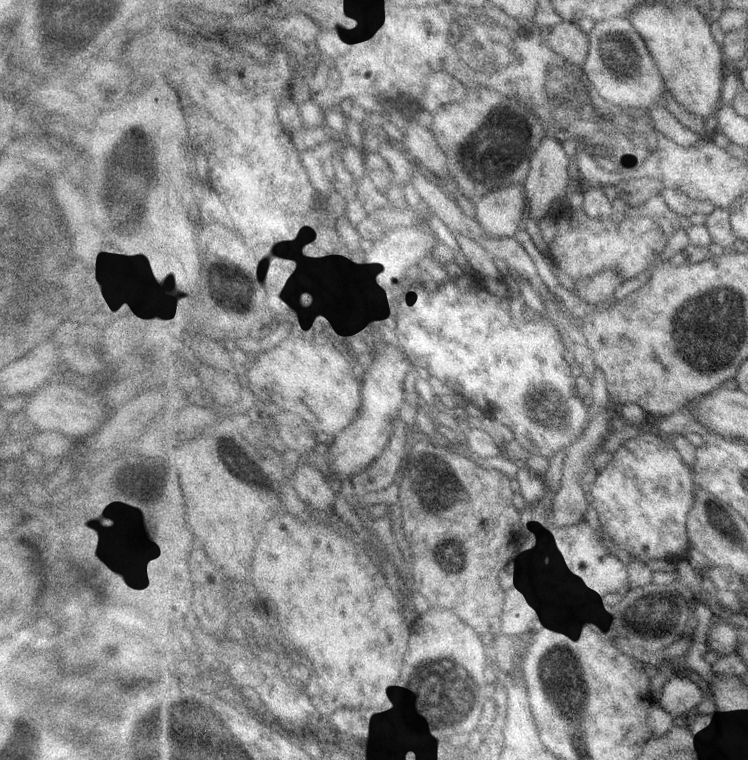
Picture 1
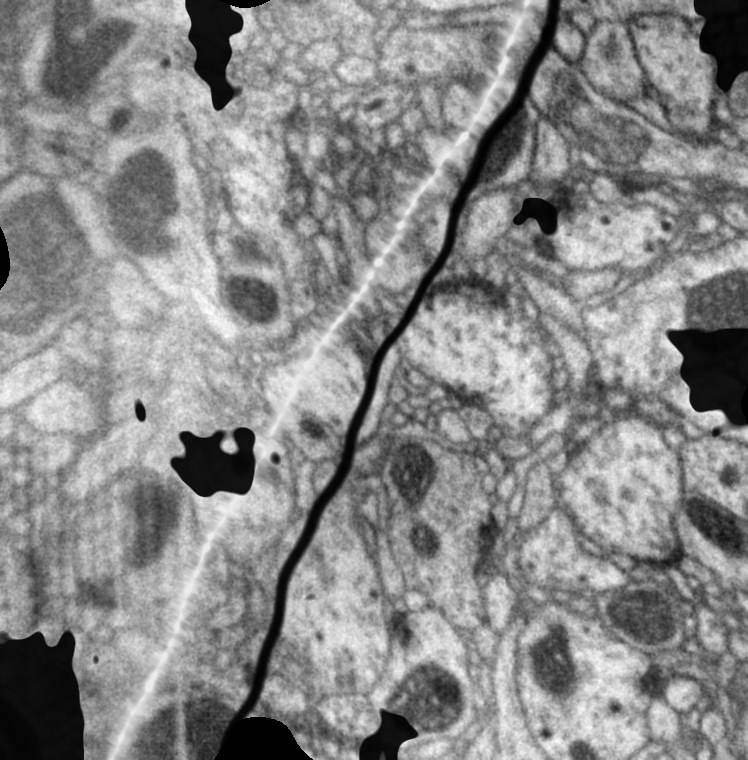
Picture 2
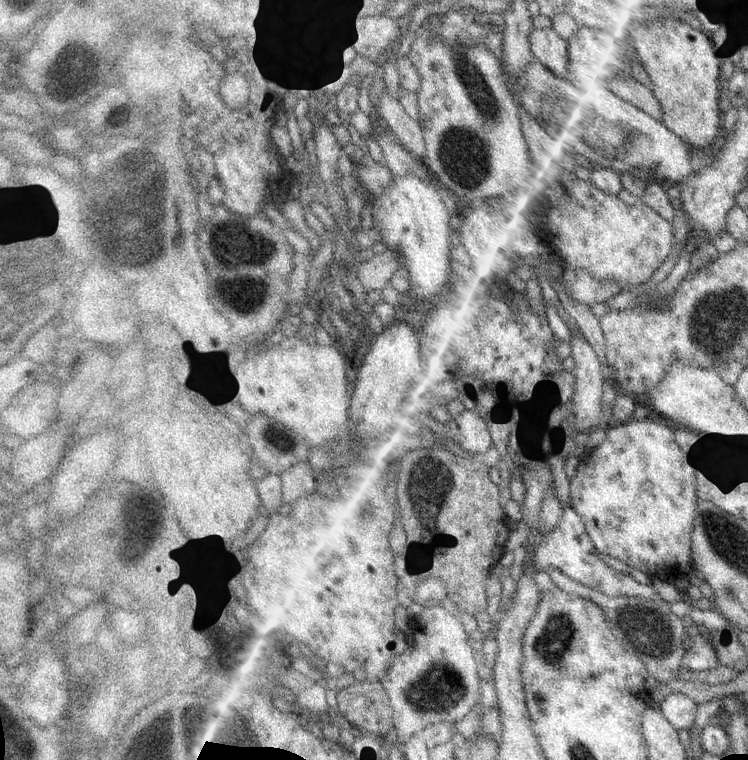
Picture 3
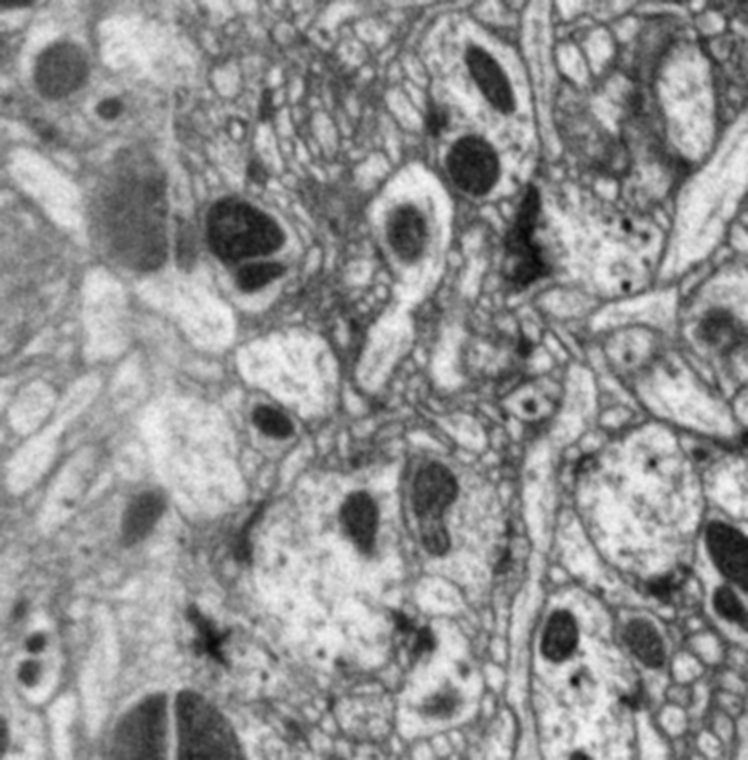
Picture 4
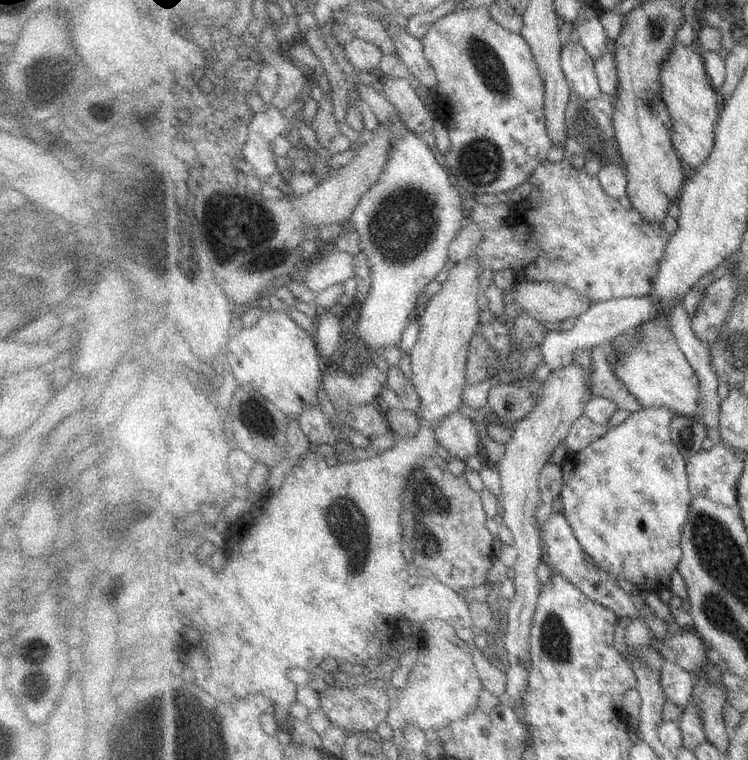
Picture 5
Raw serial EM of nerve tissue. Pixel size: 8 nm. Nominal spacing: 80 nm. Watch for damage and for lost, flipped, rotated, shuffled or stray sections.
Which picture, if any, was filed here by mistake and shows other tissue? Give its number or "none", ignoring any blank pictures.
none

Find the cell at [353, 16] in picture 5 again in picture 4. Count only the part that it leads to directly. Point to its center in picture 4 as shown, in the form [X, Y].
[377, 35]

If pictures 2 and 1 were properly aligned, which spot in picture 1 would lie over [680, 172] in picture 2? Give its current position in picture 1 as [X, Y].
[672, 180]

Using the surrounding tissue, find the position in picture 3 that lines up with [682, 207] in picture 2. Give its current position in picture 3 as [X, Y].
[682, 212]

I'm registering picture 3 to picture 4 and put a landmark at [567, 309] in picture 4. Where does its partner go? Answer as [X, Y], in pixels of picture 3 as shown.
[575, 299]

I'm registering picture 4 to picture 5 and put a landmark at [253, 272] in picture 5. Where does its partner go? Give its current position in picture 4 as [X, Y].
[263, 280]

